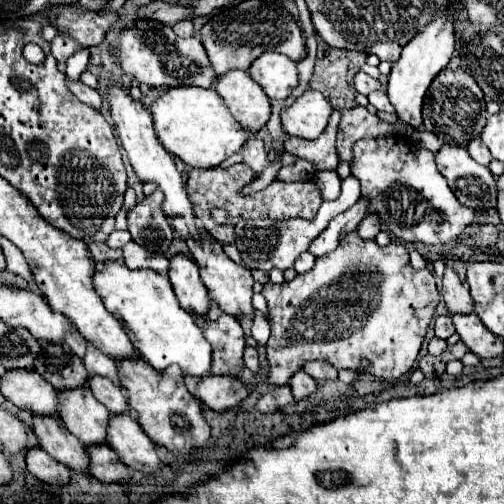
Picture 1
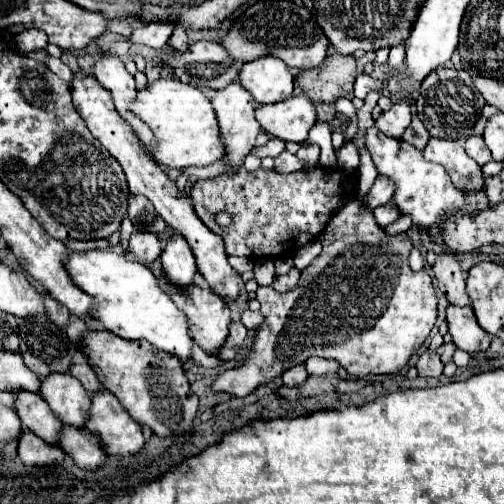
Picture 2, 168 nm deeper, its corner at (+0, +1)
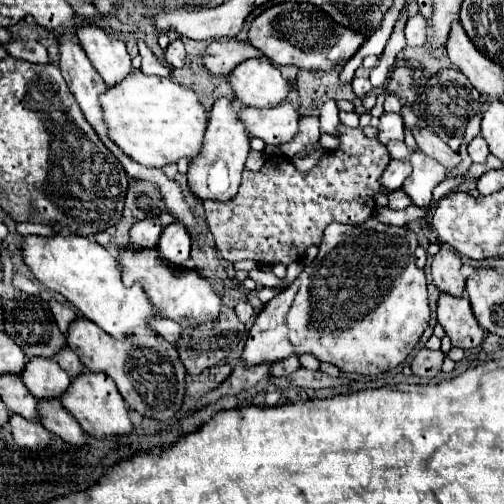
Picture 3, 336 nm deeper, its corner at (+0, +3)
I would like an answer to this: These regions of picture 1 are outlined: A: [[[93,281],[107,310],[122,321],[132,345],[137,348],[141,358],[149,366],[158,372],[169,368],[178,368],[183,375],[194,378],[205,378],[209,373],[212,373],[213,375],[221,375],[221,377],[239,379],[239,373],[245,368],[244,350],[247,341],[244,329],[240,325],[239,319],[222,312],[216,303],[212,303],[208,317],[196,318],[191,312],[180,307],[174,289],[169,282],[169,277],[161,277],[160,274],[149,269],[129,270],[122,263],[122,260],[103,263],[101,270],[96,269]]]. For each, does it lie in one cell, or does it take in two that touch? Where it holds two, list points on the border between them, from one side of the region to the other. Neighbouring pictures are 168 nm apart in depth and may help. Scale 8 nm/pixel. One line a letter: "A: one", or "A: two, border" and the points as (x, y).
A: two, border (196, 318), (195, 322), (201, 330), (201, 334), (212, 349), (211, 372)

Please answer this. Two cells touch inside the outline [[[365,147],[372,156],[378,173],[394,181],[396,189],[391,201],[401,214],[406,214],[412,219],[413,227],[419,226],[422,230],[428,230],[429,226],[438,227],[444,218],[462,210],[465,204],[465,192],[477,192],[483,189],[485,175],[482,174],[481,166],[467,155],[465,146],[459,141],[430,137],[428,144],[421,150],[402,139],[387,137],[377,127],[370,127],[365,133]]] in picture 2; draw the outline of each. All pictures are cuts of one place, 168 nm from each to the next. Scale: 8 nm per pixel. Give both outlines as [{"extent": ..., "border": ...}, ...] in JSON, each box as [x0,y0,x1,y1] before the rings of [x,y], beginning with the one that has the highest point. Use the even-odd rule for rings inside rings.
[{"extent":[365,127,465,230],"border":[[[377,127],[367,129],[365,147],[372,156],[378,173],[394,181],[396,189],[391,201],[401,214],[406,214],[412,219],[413,227],[419,226],[422,230],[428,230],[429,226],[436,228],[444,218],[462,210],[465,192],[456,188],[442,165],[424,158],[423,150],[413,147],[402,139],[387,137]]]},{"extent":[423,137,485,192],"border":[[[430,137],[424,146],[423,157],[442,165],[460,191],[477,192],[483,189],[485,175],[481,166],[467,155],[465,146],[459,141]]]}]

